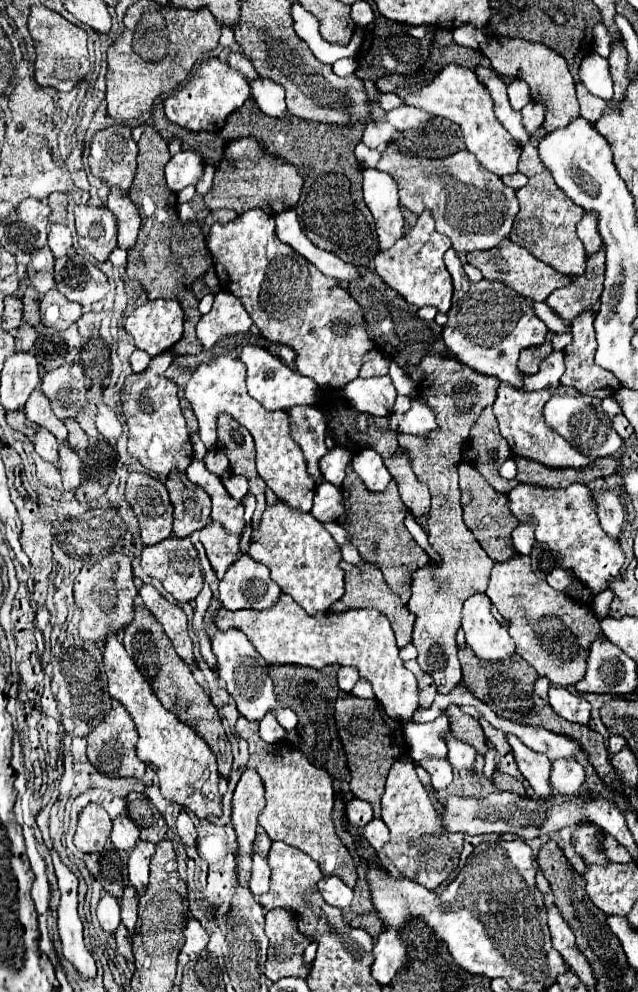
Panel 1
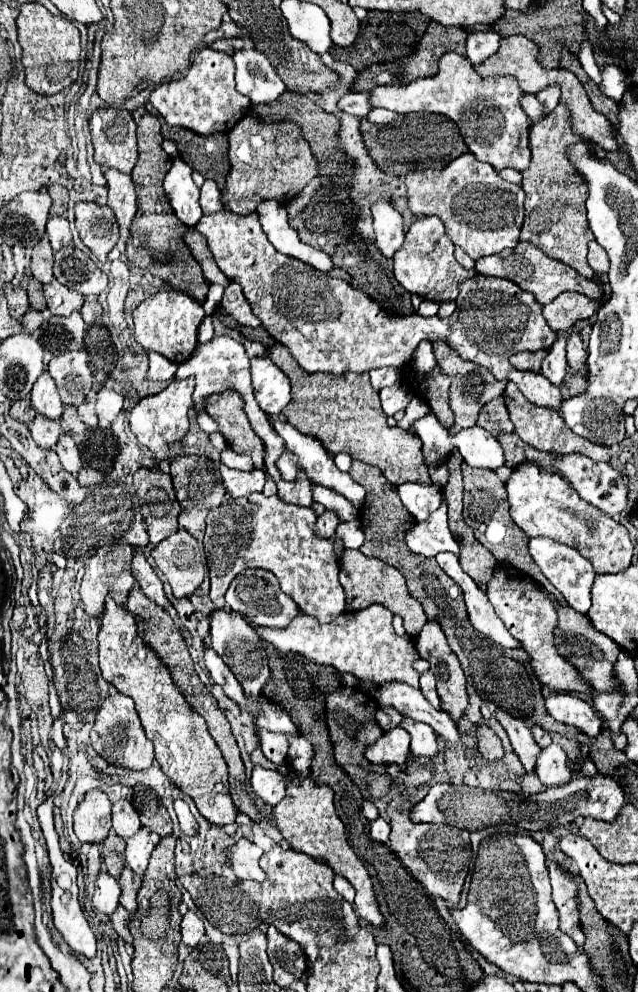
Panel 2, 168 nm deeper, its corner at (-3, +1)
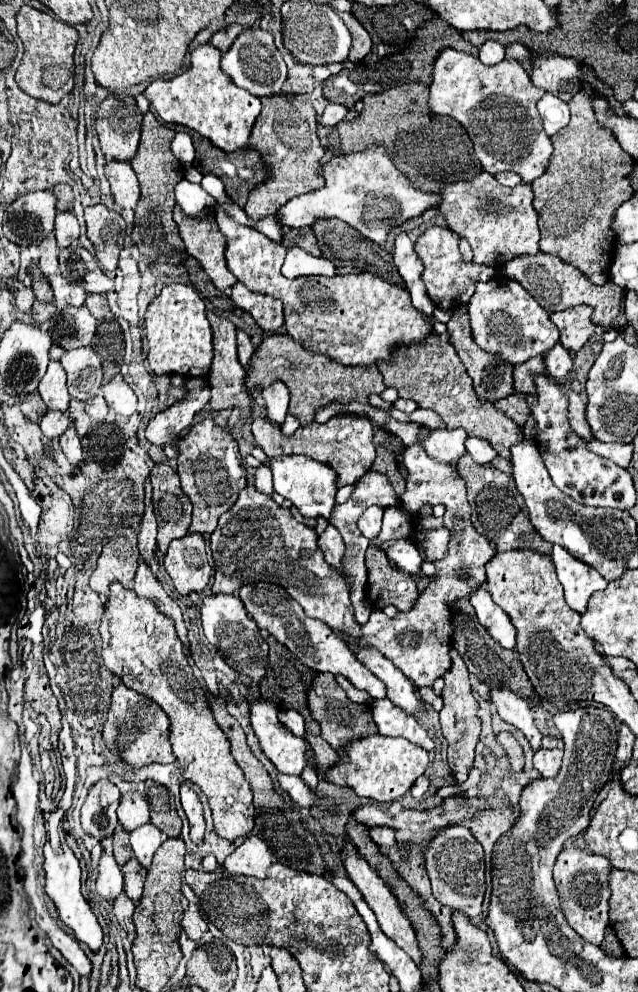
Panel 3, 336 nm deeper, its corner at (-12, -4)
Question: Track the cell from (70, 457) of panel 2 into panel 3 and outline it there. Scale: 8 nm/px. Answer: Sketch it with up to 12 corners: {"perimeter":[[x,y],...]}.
{"perimeter":[[70,426],[60,446],[72,464],[82,462],[80,438]]}

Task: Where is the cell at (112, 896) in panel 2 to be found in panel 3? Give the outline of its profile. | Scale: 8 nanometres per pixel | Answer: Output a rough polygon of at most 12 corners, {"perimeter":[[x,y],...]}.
{"perimeter":[[102,852],[96,890],[114,900],[124,878],[110,852]]}

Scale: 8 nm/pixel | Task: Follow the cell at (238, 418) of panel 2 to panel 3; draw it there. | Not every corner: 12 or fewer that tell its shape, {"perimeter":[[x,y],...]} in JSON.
{"perimeter":[[210,320],[214,362],[208,376],[212,410],[252,406],[236,352],[236,326]]}

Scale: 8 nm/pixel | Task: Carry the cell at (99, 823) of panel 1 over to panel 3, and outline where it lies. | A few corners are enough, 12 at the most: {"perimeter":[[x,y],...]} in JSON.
{"perimeter":[[98,780],[80,808],[84,832],[112,836],[120,790]]}

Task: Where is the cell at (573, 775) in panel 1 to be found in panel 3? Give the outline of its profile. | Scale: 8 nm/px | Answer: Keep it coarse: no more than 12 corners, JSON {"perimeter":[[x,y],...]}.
{"perimeter":[[562,748],[534,754],[534,768],[544,778],[558,774]]}

